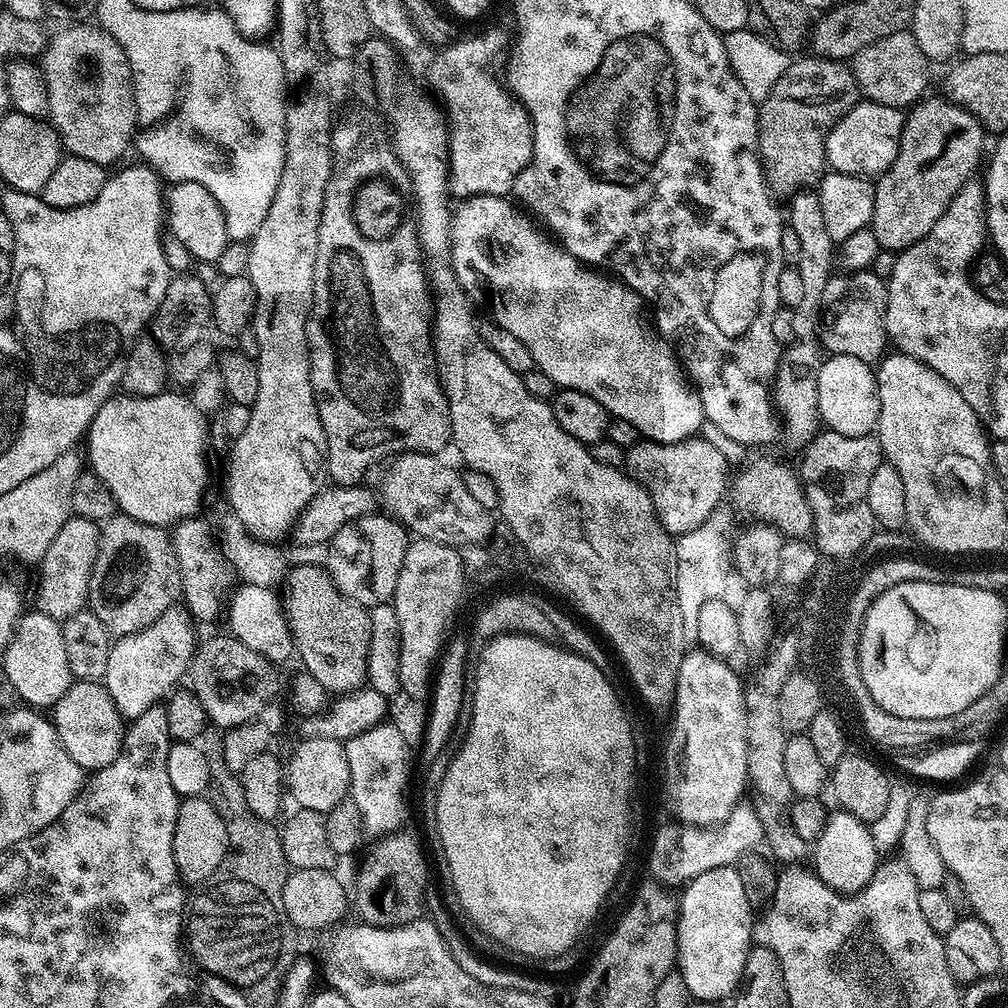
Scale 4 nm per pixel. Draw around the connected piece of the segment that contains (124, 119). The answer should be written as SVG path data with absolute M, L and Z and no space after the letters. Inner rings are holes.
M73 22L59 30L61 32L57 36L49 39L42 57L42 71L50 94L47 119L60 135L60 143L67 155L112 166L115 160L123 158L127 148L133 147L138 131L130 62L120 43L95 23Z

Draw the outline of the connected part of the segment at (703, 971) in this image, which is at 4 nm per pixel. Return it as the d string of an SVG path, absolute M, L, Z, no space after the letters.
M739 867L706 870L683 885L676 914L676 964L693 1001L724 1000L740 986L746 954L754 947L754 911Z

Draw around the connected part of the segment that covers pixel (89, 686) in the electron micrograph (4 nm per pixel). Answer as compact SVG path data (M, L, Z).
M76 680L51 709L50 719L66 754L70 754L70 758L74 758L80 768L105 768L114 762L114 758L118 758L126 724L103 683Z

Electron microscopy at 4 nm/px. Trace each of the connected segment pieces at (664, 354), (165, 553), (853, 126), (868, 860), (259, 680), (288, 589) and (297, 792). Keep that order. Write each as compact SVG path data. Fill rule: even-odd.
M470 196L461 204L464 205L452 212L452 250L450 253L452 261L450 261L450 267L456 273L458 282L463 286L465 292L470 294L471 299L476 302L484 299L488 303L489 310L492 311L491 319L498 326L502 326L502 330L510 330L510 334L514 334L514 338L518 338L518 342L522 342L522 346L526 346L526 350L530 350L536 367L541 368L560 388L573 388L574 390L582 390L582 394L590 394L590 398L602 402L602 406L607 410L609 417L626 418L626 422L631 422L640 431L641 437L657 440L663 444L673 444L674 442L691 440L699 433L700 427L705 422L700 393L690 383L673 345L669 344L656 331L650 323L649 317L648 320L644 317L646 304L636 291L611 275L601 274L599 271L581 264L551 235L541 231L511 199L502 196Z
M136 520L136 526L140 526L136 536L144 544L138 544L136 538L132 540L134 544L116 544L112 548L108 546L110 540L100 542L98 558L89 580L87 607L102 618L102 626L106 626L116 638L146 630L150 622L162 618L162 614L166 614L166 610L173 608L181 599L179 562L172 549L171 535L161 525L154 524L154 532L162 534L164 550L150 552L152 524ZM108 550L116 550L116 554L110 556Z
M870 99L856 103L826 138L826 164L833 172L879 178L894 162L902 138L905 113Z
M843 810L833 811L831 815L829 815L828 820L824 823L822 834L814 842L814 856L815 852L816 865L814 865L814 871L816 877L822 882L826 882L826 884L835 889L836 892L845 894L857 892L868 885L878 863L878 853L874 846L871 827L865 824L863 820L859 820L854 814Z
M225 634L225 636L212 636L208 641L201 643L197 647L190 665L190 680L192 676L191 691L196 693L198 702L202 702L202 706L206 710L209 721L215 727L221 730L227 730L234 726L242 726L246 722L263 717L265 714L264 707L271 702L276 696L276 691L281 691L282 680L276 677L278 672L277 665L271 660L266 659L262 654L258 654L254 650L250 650L250 646L246 646L238 639L237 636Z
M300 564L289 567L287 576L282 581L282 603L284 617L288 619L288 629L292 635L295 655L300 656L303 671L314 674L318 682L329 694L354 692L357 688L365 687L368 679L366 662L370 650L370 618L368 608L351 600L347 594L332 581L332 575L327 567L316 564Z
M330 738L301 739L299 743L293 750L292 757L286 760L287 795L296 808L327 814L349 795L352 787L350 762L346 762L344 744Z

